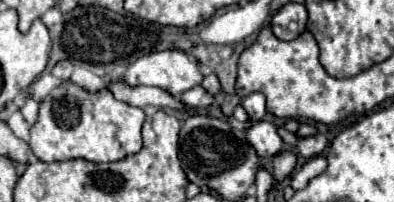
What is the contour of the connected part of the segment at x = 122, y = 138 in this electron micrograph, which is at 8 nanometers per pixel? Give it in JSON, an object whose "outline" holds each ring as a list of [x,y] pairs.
{"outline":[[[64,81],[40,103],[38,121],[30,129],[30,147],[40,161],[88,159],[110,163],[134,155],[142,149],[144,111],[112,97],[110,91],[88,93],[72,81]]]}

